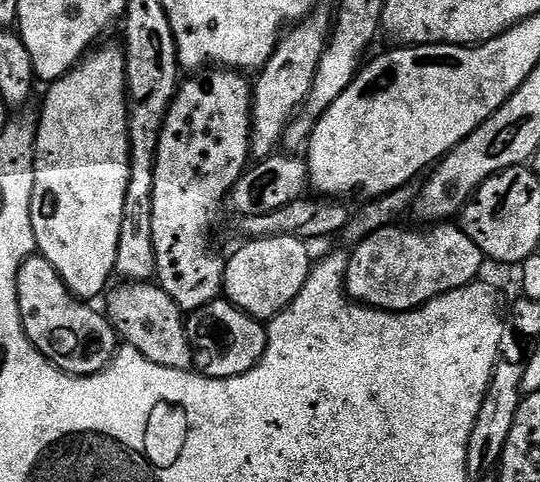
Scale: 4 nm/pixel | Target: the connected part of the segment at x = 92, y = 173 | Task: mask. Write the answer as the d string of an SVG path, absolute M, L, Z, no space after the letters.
M121 46L101 47L91 50L77 67L45 88L46 100L42 103L42 116L37 116L36 119L38 136L34 142L36 185L32 189L32 229L38 242L37 250L54 266L66 288L83 301L94 301L90 299L96 298L103 290L102 295L111 286L110 279L112 280L116 265L116 249L120 245L120 221L124 217L124 197L128 193L130 176L130 138L126 120L126 57Z

